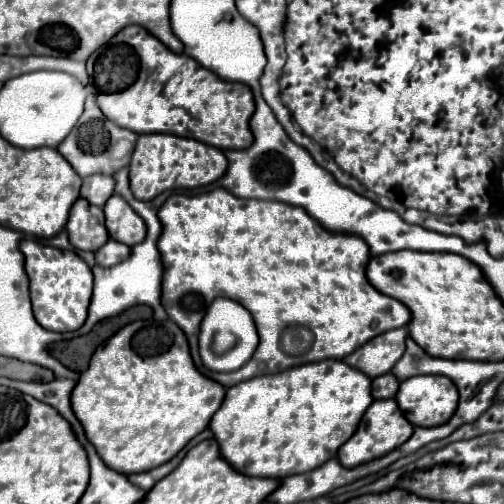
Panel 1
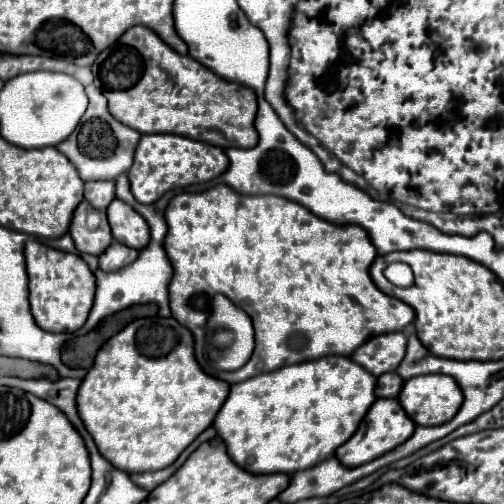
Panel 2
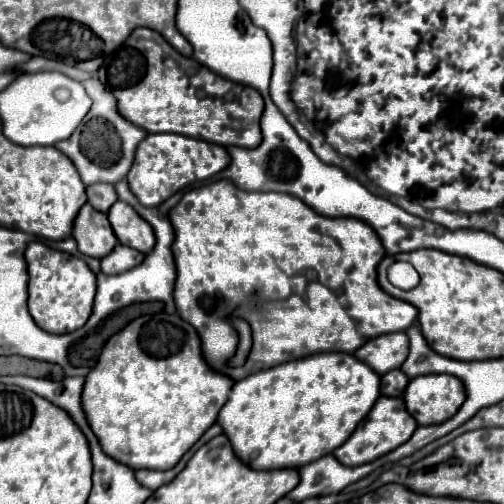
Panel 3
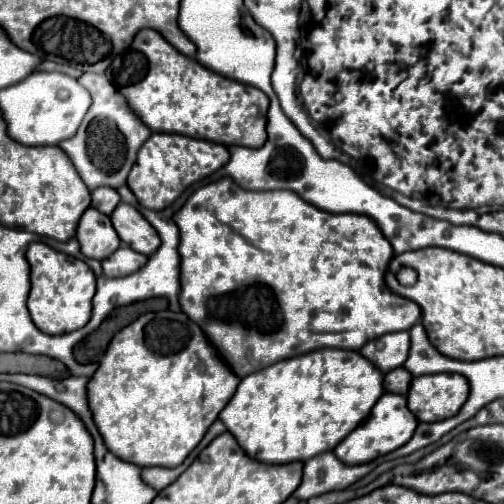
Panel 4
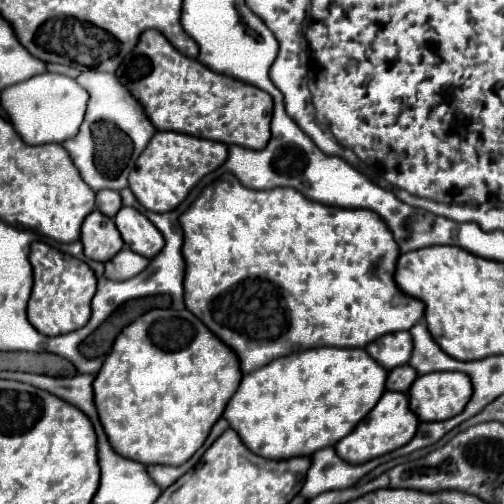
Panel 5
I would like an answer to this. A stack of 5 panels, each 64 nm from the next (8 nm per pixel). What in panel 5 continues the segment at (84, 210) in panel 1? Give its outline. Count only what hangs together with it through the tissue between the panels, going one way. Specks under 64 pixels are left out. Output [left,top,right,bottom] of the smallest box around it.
[80,210,124,262]

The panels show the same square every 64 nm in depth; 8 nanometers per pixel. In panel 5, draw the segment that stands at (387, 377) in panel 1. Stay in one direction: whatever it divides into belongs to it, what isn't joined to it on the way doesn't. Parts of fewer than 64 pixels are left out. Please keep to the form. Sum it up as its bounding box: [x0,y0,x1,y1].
[386,364,416,392]

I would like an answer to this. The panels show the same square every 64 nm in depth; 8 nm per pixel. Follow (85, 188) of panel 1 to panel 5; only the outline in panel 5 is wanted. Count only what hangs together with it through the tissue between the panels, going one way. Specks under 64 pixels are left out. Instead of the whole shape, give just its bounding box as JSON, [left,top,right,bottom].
[96,190,122,218]

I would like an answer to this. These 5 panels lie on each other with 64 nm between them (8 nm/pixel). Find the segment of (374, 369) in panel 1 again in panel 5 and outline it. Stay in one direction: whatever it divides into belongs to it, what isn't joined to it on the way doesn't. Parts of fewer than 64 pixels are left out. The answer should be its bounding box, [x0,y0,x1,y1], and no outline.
[366,332,412,370]

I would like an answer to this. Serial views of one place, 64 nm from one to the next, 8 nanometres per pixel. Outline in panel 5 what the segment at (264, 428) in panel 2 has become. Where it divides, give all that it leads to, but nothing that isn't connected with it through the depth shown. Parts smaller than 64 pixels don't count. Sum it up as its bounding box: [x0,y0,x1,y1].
[222,348,388,460]

